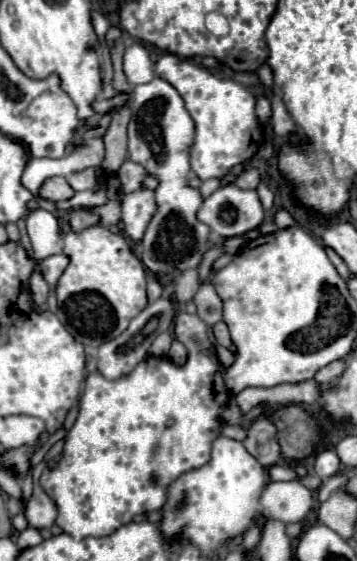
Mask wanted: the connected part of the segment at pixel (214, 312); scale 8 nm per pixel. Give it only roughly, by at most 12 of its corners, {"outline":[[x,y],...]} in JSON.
{"outline":[[203,283],[193,301],[207,325],[221,319],[221,299]]}

